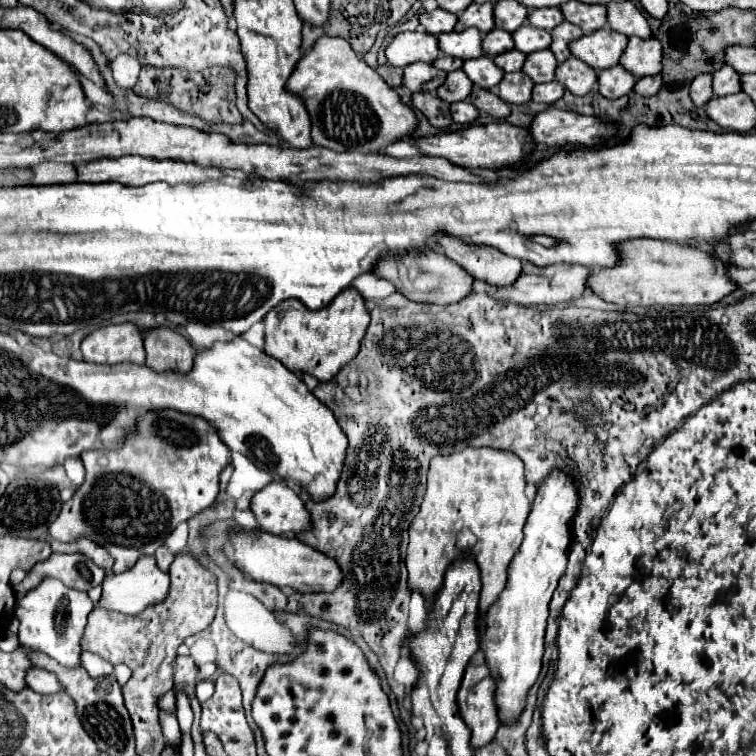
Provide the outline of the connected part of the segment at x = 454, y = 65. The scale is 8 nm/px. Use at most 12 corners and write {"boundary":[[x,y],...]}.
{"boundary":[[441,55],[433,61],[437,69],[449,71],[461,69],[463,59]]}

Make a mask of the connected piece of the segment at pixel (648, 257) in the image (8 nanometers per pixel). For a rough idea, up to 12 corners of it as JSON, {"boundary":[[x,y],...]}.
{"boundary":[[635,239],[591,275],[615,305],[713,305],[737,289],[701,247]]}

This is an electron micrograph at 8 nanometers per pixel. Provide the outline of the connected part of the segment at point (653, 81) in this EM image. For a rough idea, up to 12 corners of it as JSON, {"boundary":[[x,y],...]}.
{"boundary":[[661,75],[641,77],[633,91],[651,97],[663,85]]}

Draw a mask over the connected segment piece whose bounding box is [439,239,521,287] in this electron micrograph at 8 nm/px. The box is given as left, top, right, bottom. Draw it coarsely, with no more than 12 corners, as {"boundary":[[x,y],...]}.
{"boundary":[[439,247],[475,279],[507,287],[521,275],[519,259],[495,247]]}

